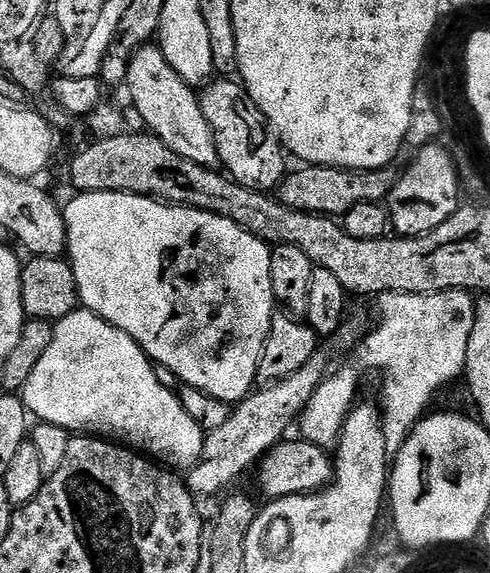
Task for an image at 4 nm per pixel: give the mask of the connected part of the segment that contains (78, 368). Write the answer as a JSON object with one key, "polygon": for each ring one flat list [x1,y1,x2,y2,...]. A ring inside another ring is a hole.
{"polygon":[[78,307,74,309,71,315,67,315,63,320,53,325,51,347,47,347,47,352,44,353,43,359,39,359,39,363,35,366,35,371,31,371,31,379,27,379,25,384,23,390,25,407,38,422,46,421,55,427,63,427,68,429,70,434,73,435,96,435,102,439,120,443,174,471,188,471,201,460,206,432,184,410,178,394,172,388,159,383,159,380,155,377,154,366,154,362,150,361,149,356,141,349,141,344,135,339,131,339,131,335,127,335,119,327,107,323,102,317,89,312,88,309]]}

